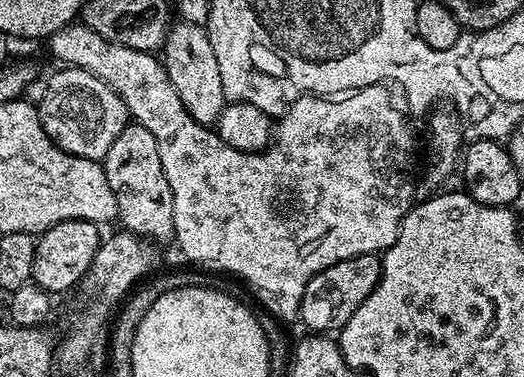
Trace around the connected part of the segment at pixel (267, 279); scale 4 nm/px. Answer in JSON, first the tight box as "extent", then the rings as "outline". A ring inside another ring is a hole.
{"extent":[47,23,417,323],"outline":[[[83,23],[65,25],[55,31],[47,39],[49,53],[55,60],[61,61],[62,66],[82,69],[88,73],[94,73],[103,83],[111,86],[116,93],[120,93],[123,103],[129,108],[129,116],[136,124],[147,127],[151,135],[159,143],[159,159],[163,163],[163,175],[167,175],[167,184],[171,187],[171,203],[173,204],[173,236],[175,245],[181,248],[181,253],[189,261],[197,265],[206,265],[209,269],[218,269],[221,273],[230,273],[241,281],[246,281],[253,288],[259,304],[265,308],[266,314],[272,315],[282,323],[296,322],[301,315],[301,300],[305,294],[307,283],[319,271],[339,263],[343,259],[351,259],[355,255],[367,255],[368,253],[384,254],[399,235],[401,221],[415,204],[413,197],[413,176],[417,173],[417,145],[413,142],[413,129],[409,126],[407,118],[401,114],[399,106],[393,102],[393,97],[384,88],[384,84],[368,85],[356,91],[350,91],[344,95],[306,95],[297,101],[292,101],[285,112],[276,118],[273,136],[264,149],[255,153],[244,153],[235,147],[227,147],[223,139],[208,125],[201,125],[183,107],[183,99],[179,99],[175,87],[171,87],[171,79],[167,75],[164,64],[156,61],[153,53],[135,51],[131,47],[123,47],[119,43],[111,43],[103,39],[95,31],[91,31]]]}

